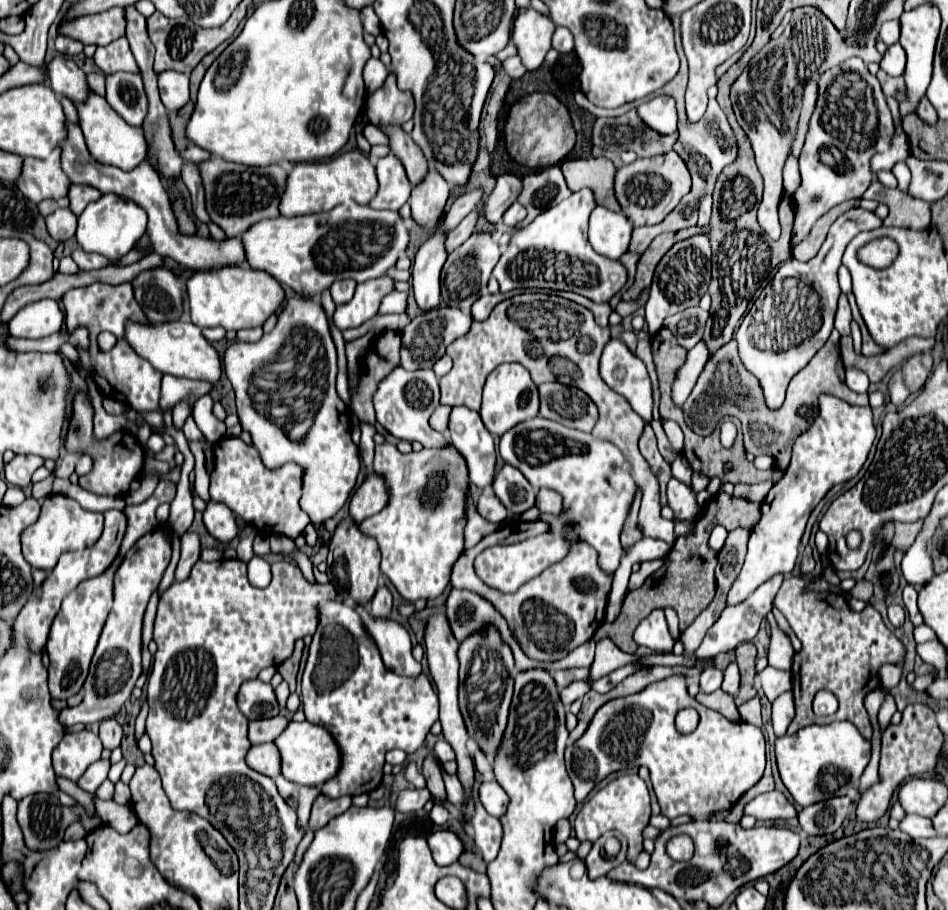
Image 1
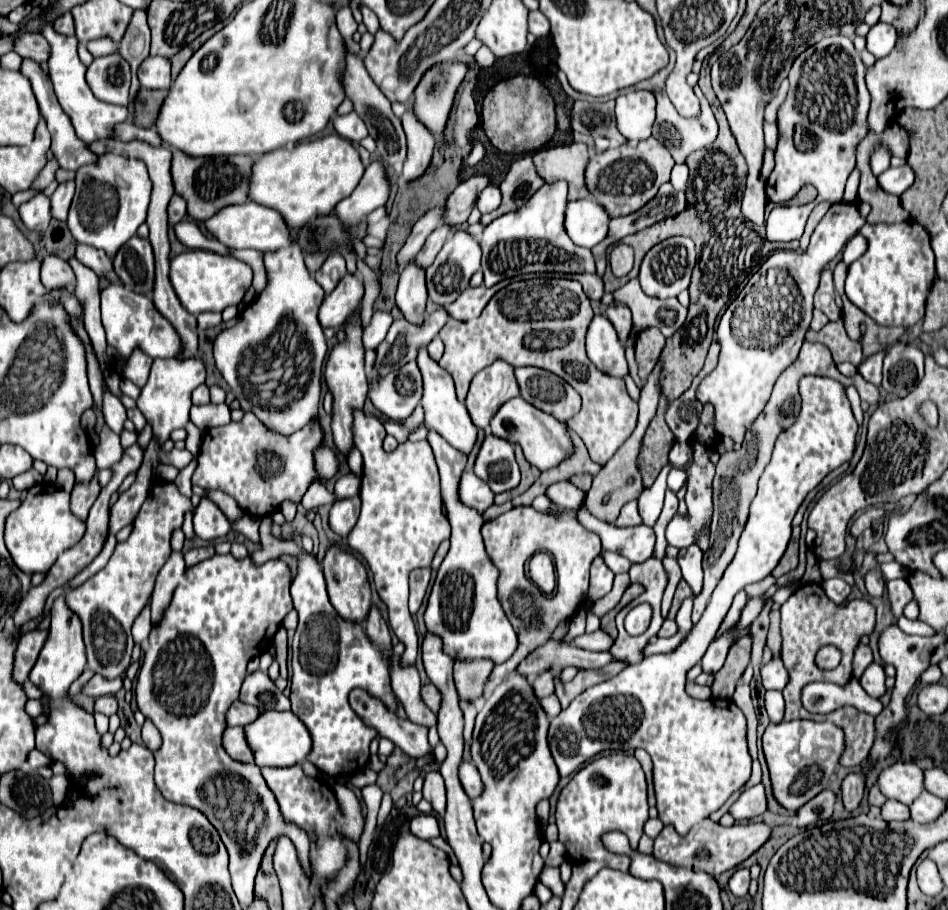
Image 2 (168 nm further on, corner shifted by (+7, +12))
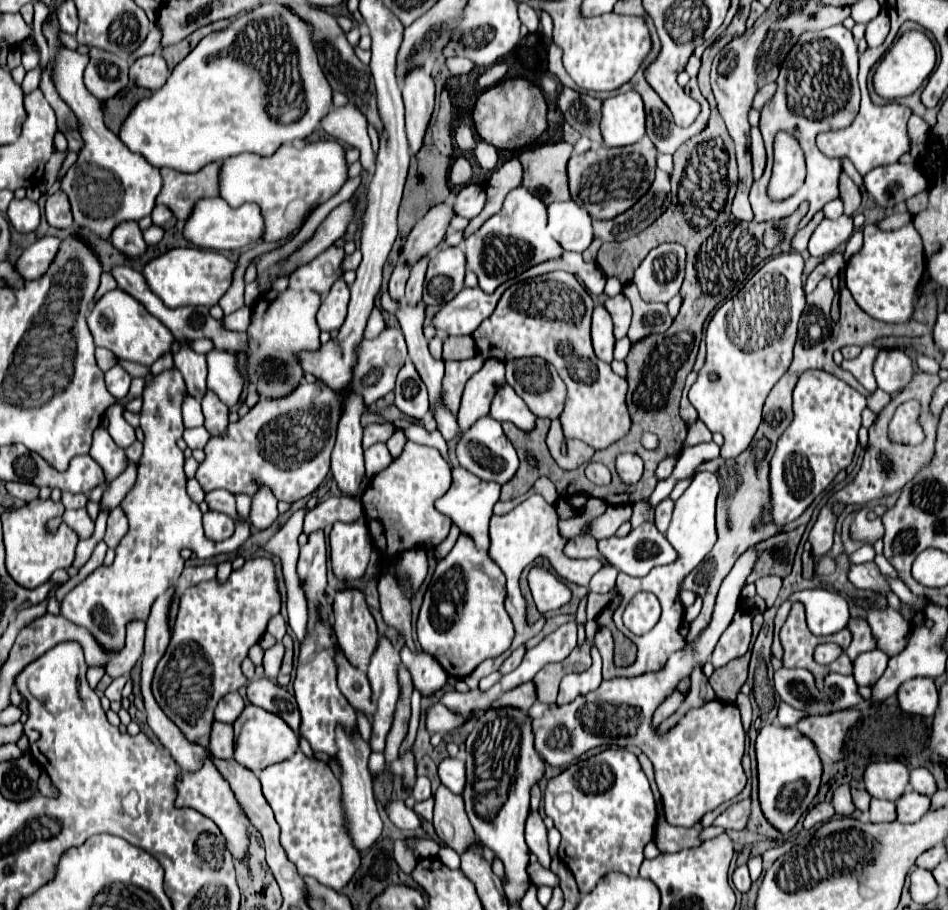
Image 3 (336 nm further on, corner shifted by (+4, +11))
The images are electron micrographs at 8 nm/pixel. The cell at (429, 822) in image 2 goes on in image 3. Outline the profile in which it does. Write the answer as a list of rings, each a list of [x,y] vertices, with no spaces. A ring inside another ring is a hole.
[[[403,801],[389,803],[387,805],[387,815],[389,815],[391,823],[395,827],[399,827],[399,829],[413,831],[413,829],[419,829],[421,827],[421,817],[413,809],[409,809]]]

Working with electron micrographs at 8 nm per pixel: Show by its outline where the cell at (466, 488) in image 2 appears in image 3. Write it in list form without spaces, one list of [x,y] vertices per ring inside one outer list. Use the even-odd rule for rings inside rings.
[[[455,467],[453,469],[453,483],[449,487],[449,491],[435,502],[436,509],[451,517],[453,523],[459,525],[461,533],[467,533],[475,539],[479,549],[489,549],[489,519],[493,515],[493,505],[499,501],[499,485],[491,483],[491,481],[483,481],[479,477],[475,477],[473,473],[469,473],[463,467]]]

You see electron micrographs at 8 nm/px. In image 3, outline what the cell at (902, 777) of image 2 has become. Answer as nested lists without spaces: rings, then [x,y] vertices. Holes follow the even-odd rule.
[[[899,761],[871,763],[865,769],[863,785],[875,799],[897,801],[909,789],[909,767]]]

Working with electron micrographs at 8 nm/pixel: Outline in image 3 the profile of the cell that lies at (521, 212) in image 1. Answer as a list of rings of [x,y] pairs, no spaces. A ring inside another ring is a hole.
[[[467,185],[457,193],[457,197],[453,201],[453,209],[461,217],[473,219],[483,211],[485,201],[487,201],[487,195],[481,185]]]

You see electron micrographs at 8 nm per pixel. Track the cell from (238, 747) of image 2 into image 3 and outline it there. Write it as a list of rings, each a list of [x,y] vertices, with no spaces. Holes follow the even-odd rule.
[[[215,721],[213,731],[211,731],[211,751],[217,759],[231,761],[235,753],[235,731],[233,725],[219,723]]]

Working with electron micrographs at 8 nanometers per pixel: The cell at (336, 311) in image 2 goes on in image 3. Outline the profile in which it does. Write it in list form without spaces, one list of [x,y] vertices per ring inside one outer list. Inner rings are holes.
[[[339,279],[323,299],[321,309],[317,313],[317,323],[321,331],[333,331],[343,325],[347,315],[347,303],[349,303],[349,287],[343,279]]]

